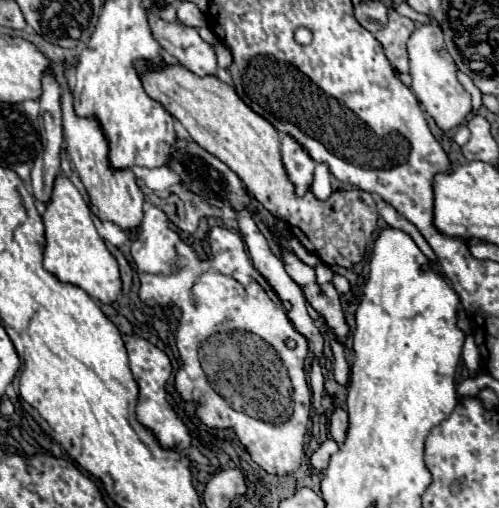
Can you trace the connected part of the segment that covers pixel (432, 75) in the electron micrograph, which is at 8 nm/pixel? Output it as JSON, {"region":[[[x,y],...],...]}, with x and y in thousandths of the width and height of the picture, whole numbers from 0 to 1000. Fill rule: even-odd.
{"region":[[[878,47],[838,51],[818,75],[818,106],[822,106],[826,177],[834,181],[834,193],[850,205],[854,220],[874,236],[878,252],[898,260],[918,244],[926,244],[946,217],[942,185],[926,173],[926,165],[914,154],[914,130],[890,94],[886,59],[878,55]]]}

